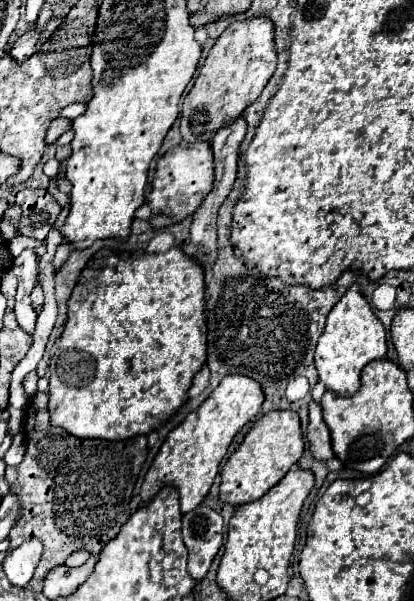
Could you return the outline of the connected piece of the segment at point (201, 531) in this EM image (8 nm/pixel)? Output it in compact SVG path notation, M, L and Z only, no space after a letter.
M201 504L183 516L183 542L189 550L189 574L195 582L203 580L223 544L223 518Z

